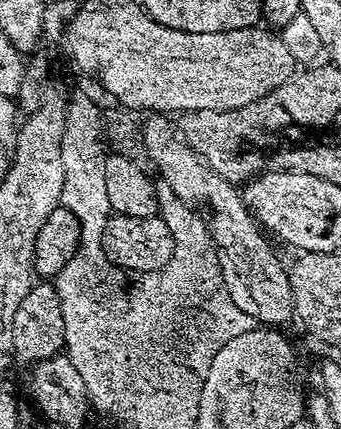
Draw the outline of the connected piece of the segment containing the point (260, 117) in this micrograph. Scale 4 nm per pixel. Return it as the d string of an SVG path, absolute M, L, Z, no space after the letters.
M263 97L243 108L230 111L183 112L177 118L177 129L192 149L207 159L218 175L222 175L234 185L242 185L259 176L258 127L286 127L286 111L276 103L276 99Z

